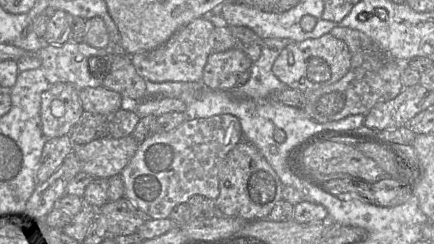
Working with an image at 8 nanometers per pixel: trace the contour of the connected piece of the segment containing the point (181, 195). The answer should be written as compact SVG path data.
M223 114L186 119L175 129L155 133L141 142L120 173L124 197L132 201L147 219L166 219L173 208L194 195L215 200L219 196L218 171L225 156L243 139L238 118Z

